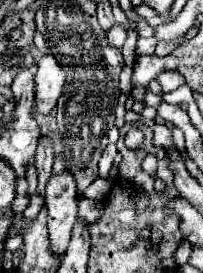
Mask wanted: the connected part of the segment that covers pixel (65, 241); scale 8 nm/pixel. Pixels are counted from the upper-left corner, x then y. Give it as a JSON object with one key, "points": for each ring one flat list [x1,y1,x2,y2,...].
{"points":[[69,171,49,177,45,187,45,207,49,213,51,249,59,257,69,245,71,229,77,219,77,185]]}

